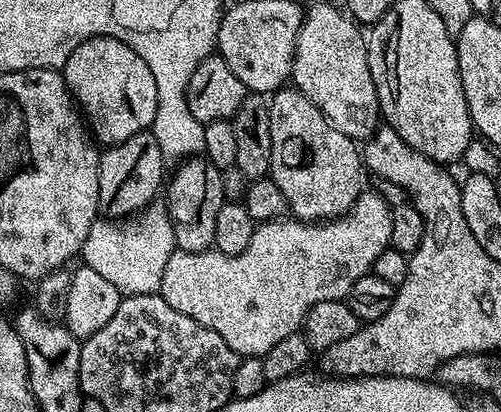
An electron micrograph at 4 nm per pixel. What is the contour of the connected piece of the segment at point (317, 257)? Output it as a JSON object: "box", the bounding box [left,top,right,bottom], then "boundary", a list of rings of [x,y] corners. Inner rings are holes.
{"box":[157,192,393,358],"boundary":[[[364,192],[360,194],[353,209],[341,218],[332,218],[322,222],[305,222],[294,216],[284,216],[276,221],[258,223],[253,232],[253,240],[249,240],[249,248],[245,248],[245,252],[226,254],[214,248],[205,252],[185,252],[177,248],[169,256],[169,261],[165,263],[165,272],[161,276],[161,284],[157,293],[165,300],[165,304],[177,308],[177,312],[181,312],[181,316],[189,316],[189,320],[197,320],[197,324],[205,324],[205,328],[213,328],[213,332],[217,332],[217,336],[221,336],[221,340],[225,340],[225,344],[229,344],[229,348],[233,348],[235,354],[244,358],[257,358],[267,354],[269,348],[273,348],[273,344],[285,340],[285,336],[296,333],[315,304],[346,299],[353,284],[357,284],[357,280],[361,280],[361,276],[372,273],[377,256],[381,256],[381,252],[388,250],[392,232],[393,220],[389,203],[377,192],[371,192],[371,194]]]}

